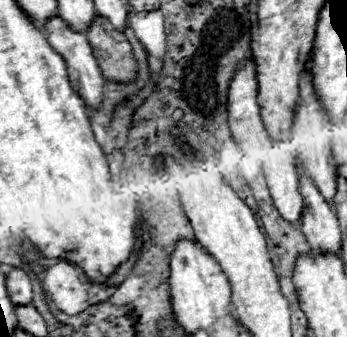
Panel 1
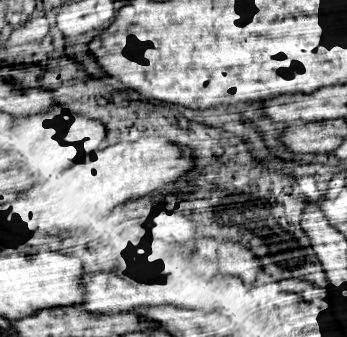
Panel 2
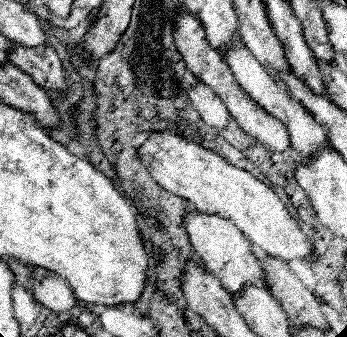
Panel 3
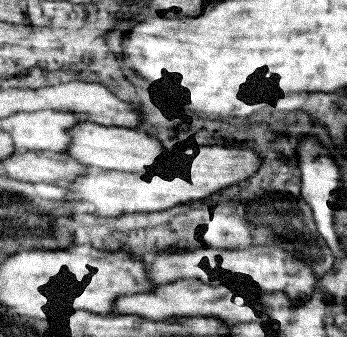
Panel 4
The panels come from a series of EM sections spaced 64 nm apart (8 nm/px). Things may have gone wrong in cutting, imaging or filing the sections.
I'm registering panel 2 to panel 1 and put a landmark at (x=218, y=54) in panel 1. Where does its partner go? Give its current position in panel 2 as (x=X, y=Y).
(x=262, y=243)

